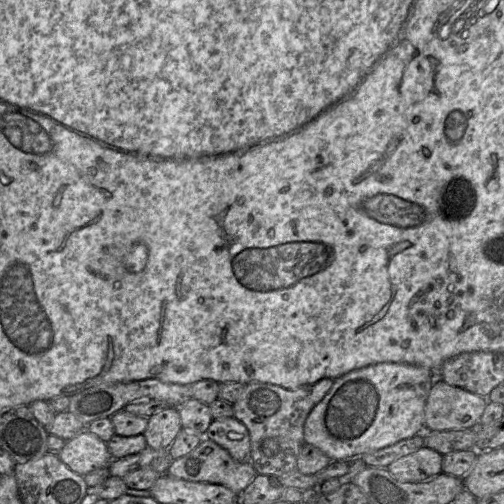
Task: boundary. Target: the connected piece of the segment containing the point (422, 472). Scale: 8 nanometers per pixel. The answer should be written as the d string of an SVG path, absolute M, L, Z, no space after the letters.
M423 446L398 458L386 468L399 481L421 482L442 473L442 459L442 454Z

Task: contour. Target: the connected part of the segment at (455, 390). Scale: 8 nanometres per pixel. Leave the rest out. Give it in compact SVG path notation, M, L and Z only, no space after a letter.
M436 378L424 409L424 431L449 431L479 424L488 399Z

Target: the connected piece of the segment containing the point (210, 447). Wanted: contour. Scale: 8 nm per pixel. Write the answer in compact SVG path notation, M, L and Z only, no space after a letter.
M203 438L194 450L173 460L165 474L187 481L219 484L240 495L257 475L257 472L251 462L241 463L236 461L227 450L217 443L208 438Z

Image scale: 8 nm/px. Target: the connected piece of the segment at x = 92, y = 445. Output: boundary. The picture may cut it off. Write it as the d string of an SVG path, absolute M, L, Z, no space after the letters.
M87 430L67 440L58 457L73 472L84 476L112 461L107 443Z

